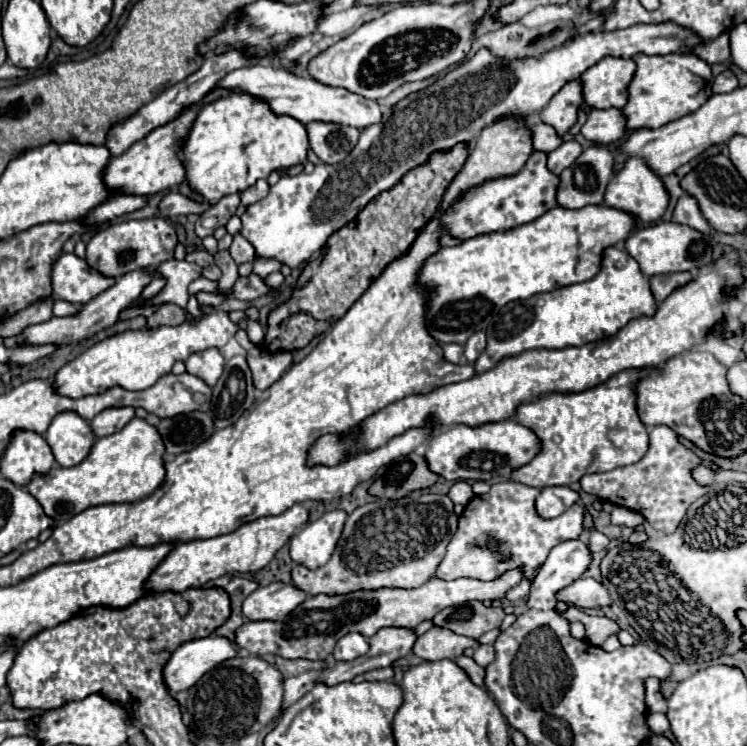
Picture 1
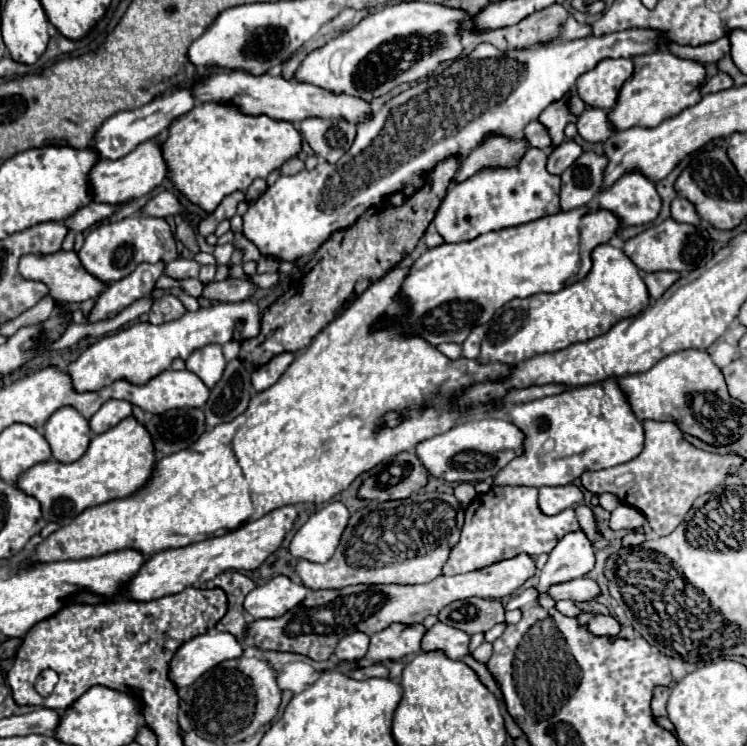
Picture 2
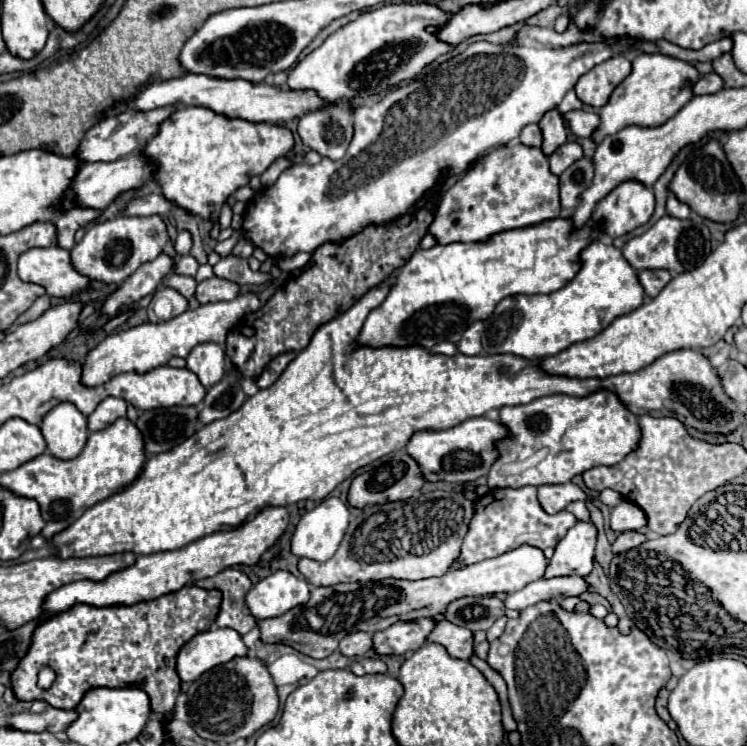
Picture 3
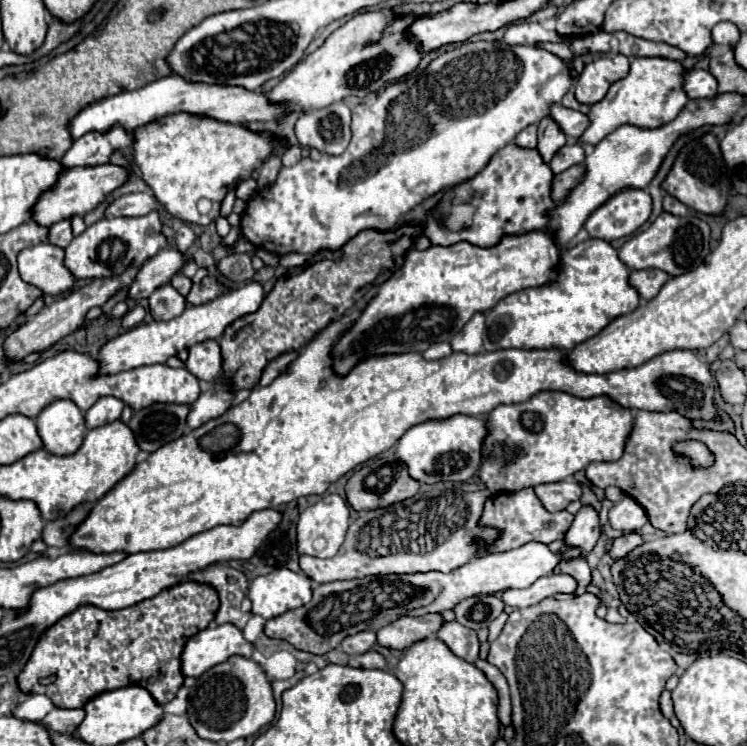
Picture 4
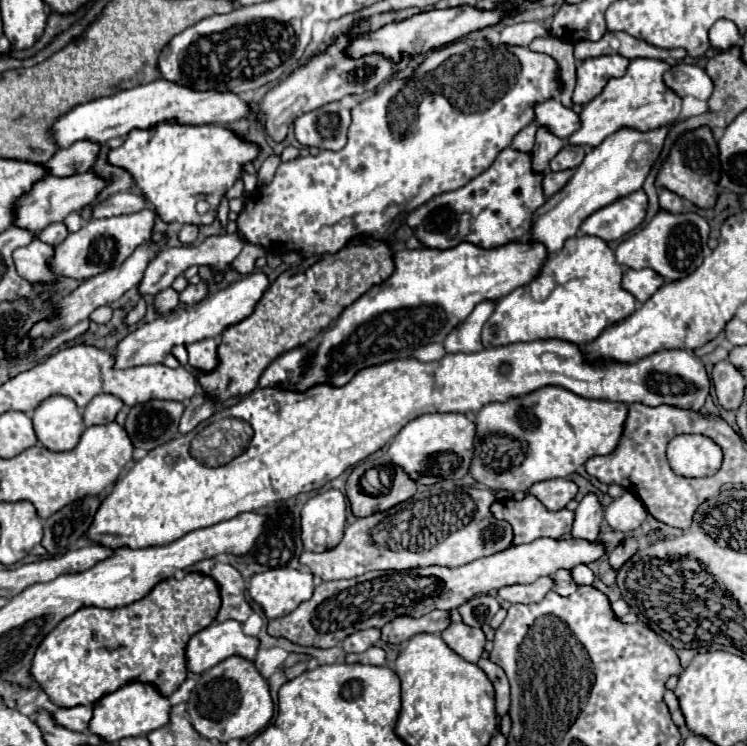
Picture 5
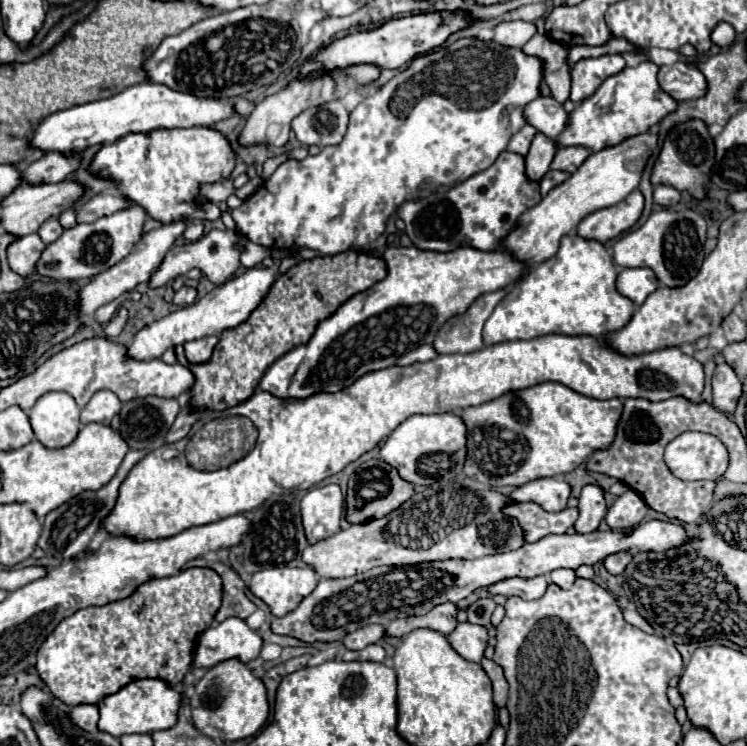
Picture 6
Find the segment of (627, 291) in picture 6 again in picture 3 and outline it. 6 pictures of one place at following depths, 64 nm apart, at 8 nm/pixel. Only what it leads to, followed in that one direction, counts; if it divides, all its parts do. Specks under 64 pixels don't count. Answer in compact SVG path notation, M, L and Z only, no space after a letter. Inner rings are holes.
M642 270L638 272L638 282L644 288L644 294L648 298L654 298L660 294L660 290L672 280L672 274L666 270Z

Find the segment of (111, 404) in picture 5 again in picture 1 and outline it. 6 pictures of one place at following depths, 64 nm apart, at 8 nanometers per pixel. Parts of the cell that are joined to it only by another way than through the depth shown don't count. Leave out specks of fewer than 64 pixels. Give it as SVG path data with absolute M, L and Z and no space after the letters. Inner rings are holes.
M120 406L120 408L102 410L90 424L92 424L92 432L98 438L102 438L102 436L108 436L110 432L118 432L118 428L124 428L132 418L134 418L134 408Z

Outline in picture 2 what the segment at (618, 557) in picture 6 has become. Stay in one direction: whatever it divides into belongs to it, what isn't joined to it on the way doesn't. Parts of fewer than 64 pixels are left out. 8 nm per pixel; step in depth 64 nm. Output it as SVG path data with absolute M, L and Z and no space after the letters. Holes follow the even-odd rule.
M630 530L624 538L622 538L622 546L638 546L646 540L644 532L642 530Z

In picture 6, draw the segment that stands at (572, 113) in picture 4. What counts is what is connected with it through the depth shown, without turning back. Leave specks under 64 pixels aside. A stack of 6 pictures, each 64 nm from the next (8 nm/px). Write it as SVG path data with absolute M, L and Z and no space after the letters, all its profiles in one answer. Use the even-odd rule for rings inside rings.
M552 96L532 100L524 108L522 116L524 116L526 124L536 128L540 134L544 134L550 140L558 138L558 134L564 130L564 124L568 120L568 114L564 112L562 104L556 102Z

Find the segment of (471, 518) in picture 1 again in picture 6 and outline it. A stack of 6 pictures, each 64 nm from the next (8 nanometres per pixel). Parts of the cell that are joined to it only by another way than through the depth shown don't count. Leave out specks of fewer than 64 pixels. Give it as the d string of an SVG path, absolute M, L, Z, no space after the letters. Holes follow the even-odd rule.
M514 502L504 508L508 516L518 518L522 524L526 542L536 542L548 534L564 534L574 526L578 508L566 508L562 512L546 512L536 502Z

